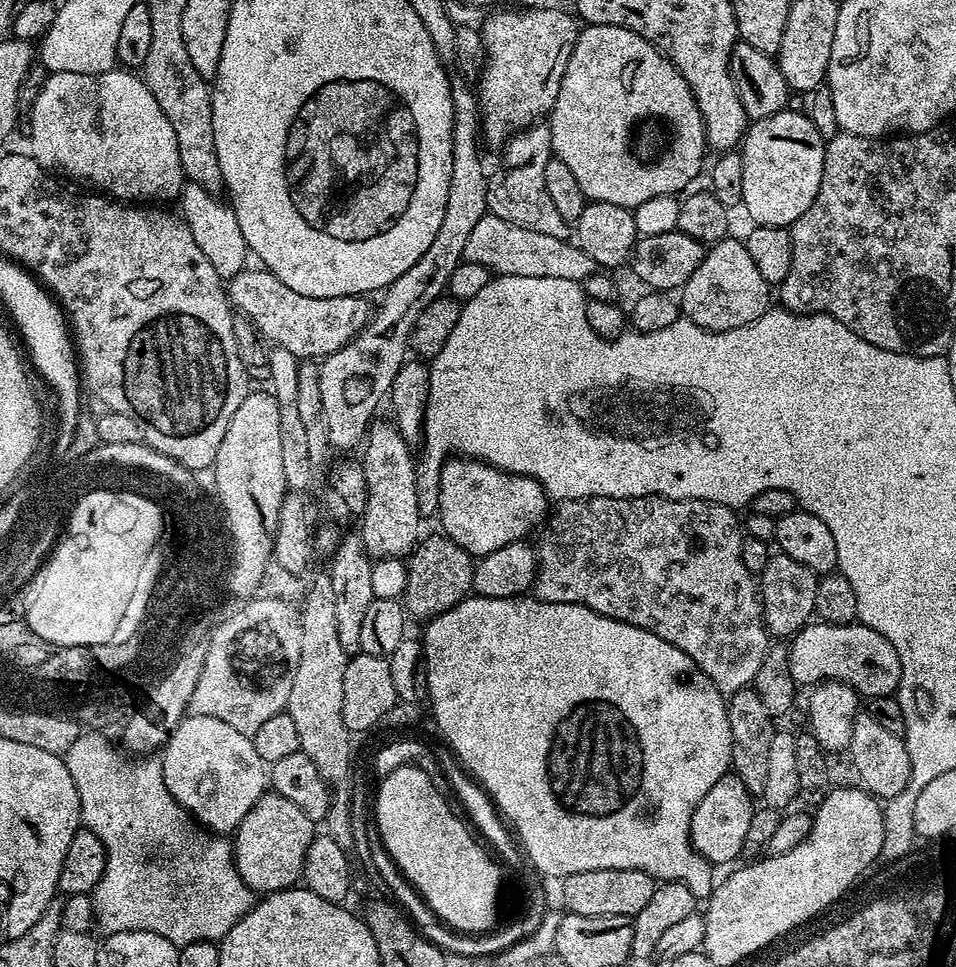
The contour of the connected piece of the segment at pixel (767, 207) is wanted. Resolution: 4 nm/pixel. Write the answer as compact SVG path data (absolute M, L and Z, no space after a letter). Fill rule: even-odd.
M785 110L774 114L770 118L753 120L749 123L742 141L742 155L744 169L742 170L742 208L748 211L748 216L757 225L773 224L779 228L791 226L805 210L814 202L818 194L818 186L822 182L824 169L825 137L818 134L818 130L803 111L792 112Z

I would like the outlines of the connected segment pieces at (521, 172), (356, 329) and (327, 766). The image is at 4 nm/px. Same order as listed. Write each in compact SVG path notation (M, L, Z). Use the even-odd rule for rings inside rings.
M551 127L524 129L503 145L502 152L505 172L500 180L493 179L488 185L488 212L502 218L502 222L523 226L525 230L538 230L538 234L550 234L550 238L569 239L570 221L558 214L546 190L546 162L554 159Z
M245 267L244 271L227 281L229 301L237 313L249 316L251 327L269 345L285 347L301 361L323 358L342 350L368 325L370 304L364 296L337 296L336 298L310 298L290 290L284 280L263 267Z
M326 572L316 575L303 606L300 606L300 650L298 668L287 698L286 711L297 727L300 749L314 762L329 786L328 812L324 819L327 833L347 852L354 844L352 792L350 790L351 733L342 720L344 672L349 657L342 650L335 619L333 583Z

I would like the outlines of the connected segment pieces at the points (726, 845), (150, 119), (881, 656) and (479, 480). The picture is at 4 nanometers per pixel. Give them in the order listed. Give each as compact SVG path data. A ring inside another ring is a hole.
M735 774L718 778L718 782L710 786L706 798L702 798L702 802L698 802L694 810L690 834L696 852L705 856L709 864L713 866L728 864L736 855L739 857L744 851L746 830L750 830L750 818L753 811L754 797Z
M113 70L97 76L94 74L66 74L65 72L51 73L45 79L43 86L40 87L40 92L36 95L35 100L31 101L30 108L32 108L32 148L30 148L30 154L43 168L49 170L61 168L62 171L69 172L74 179L85 180L86 183L96 187L93 189L99 190L120 202L175 201L179 197L180 191L183 190L186 177L178 154L178 138L174 138L174 126L170 126L170 122L166 122L166 114L162 114L158 102L154 102L154 94L150 94L150 90L144 85L143 79L135 71Z
M809 622L791 637L788 649L788 669L797 685L815 686L825 680L840 680L848 684L861 697L871 698L873 696L890 696L895 693L900 684L902 666L898 662L898 650L878 634L870 626L859 622L851 624L825 624L823 622Z
M449 458L440 464L437 509L443 535L458 542L473 558L479 558L528 538L532 531L533 535L545 523L550 501L534 478L503 472L480 460Z

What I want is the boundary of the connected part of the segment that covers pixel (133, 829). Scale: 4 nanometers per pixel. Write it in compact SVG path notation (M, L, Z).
M88 735L88 739L83 739L70 746L70 750L64 753L64 765L66 770L70 770L70 778L74 778L78 798L80 799L80 819L83 827L89 828L98 838L102 838L102 846L106 846L106 870L102 870L102 878L98 886L92 891L92 905L96 911L95 927L101 928L101 933L125 932L126 930L146 930L166 938L170 943L183 946L190 942L199 940L211 940L219 942L244 915L251 910L254 903L254 891L251 886L243 881L242 875L236 868L233 856L233 841L220 834L213 834L205 830L201 825L195 823L187 808L184 808L170 794L170 790L164 781L164 771L160 765L160 760L156 758L129 758L119 747L115 748L107 735Z

